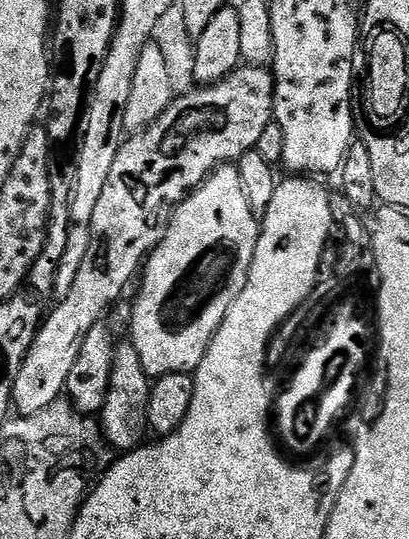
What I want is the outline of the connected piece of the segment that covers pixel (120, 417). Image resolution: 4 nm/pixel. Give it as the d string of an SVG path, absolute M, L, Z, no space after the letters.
M131 340L117 344L112 359L112 378L106 395L106 403L99 411L98 420L104 437L116 451L127 451L137 448L145 440L144 433L148 427L148 396L152 386L146 370L142 367L142 359L132 346Z

